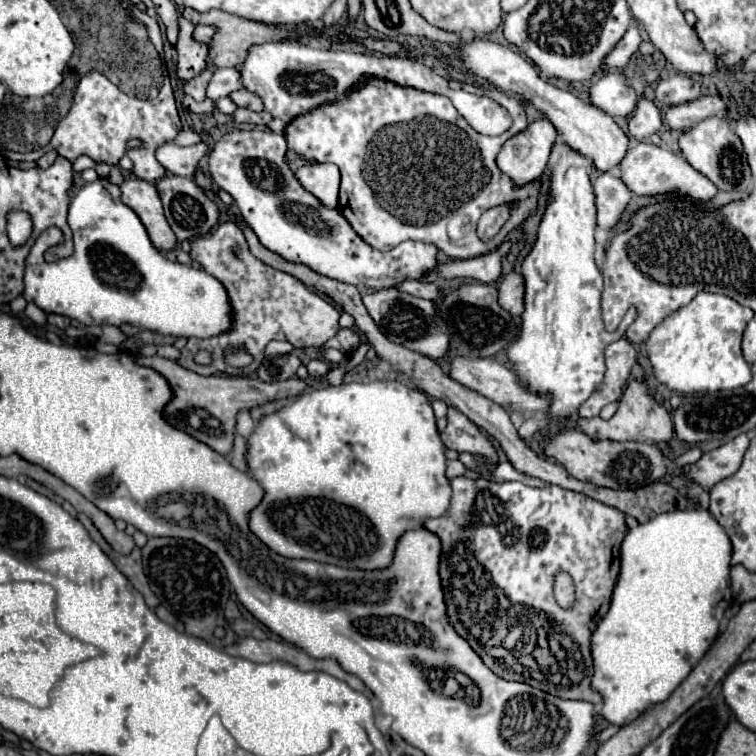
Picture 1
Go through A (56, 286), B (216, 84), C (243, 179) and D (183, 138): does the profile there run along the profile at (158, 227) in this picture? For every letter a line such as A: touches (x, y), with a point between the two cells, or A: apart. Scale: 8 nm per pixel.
A: touches (140, 220)
B: apart
C: apart
D: apart

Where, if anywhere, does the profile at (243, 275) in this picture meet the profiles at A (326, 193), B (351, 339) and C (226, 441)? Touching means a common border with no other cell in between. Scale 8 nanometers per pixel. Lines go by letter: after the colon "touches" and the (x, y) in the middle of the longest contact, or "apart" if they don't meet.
A: apart
B: touches (331, 338)
C: touches (231, 375)

